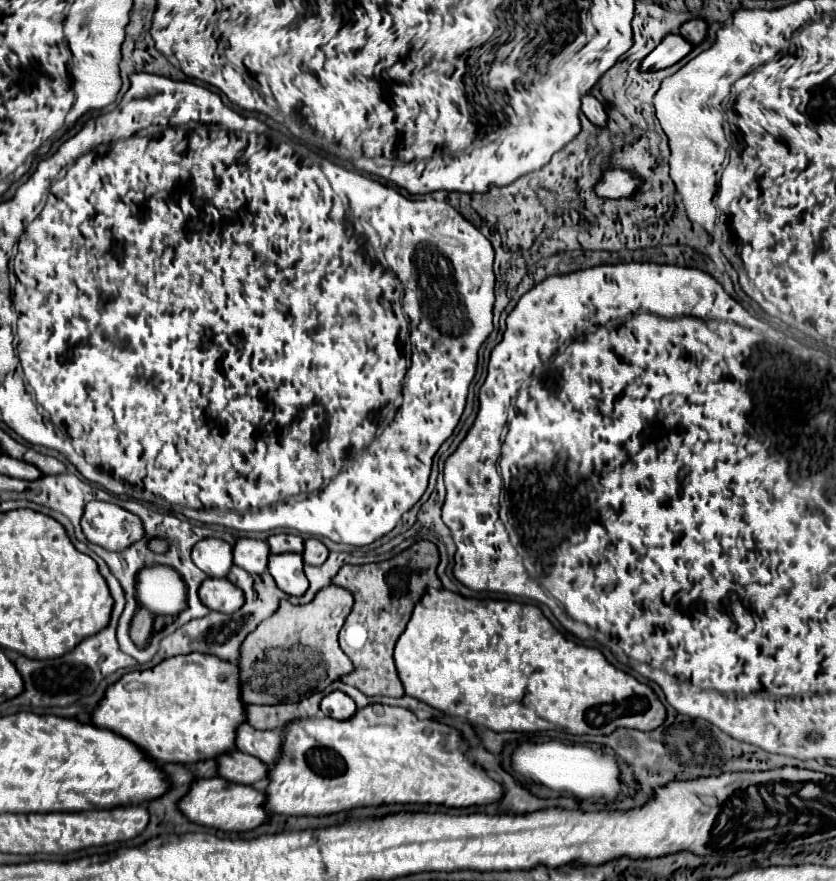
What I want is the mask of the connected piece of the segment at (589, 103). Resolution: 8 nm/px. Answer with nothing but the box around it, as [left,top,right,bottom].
[580,94,606,126]

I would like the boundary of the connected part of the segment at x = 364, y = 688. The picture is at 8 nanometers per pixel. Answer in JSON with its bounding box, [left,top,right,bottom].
[334,540,442,698]

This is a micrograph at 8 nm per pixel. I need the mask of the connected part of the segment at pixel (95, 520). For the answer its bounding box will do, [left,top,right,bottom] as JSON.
[82,502,142,550]

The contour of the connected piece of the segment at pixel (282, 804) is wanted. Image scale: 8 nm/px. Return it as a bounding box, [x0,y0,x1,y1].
[266,706,504,816]

